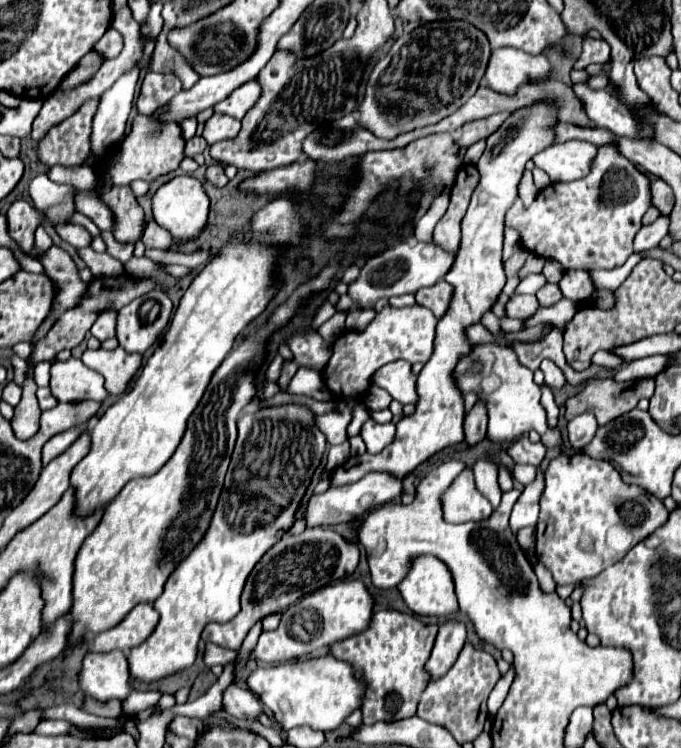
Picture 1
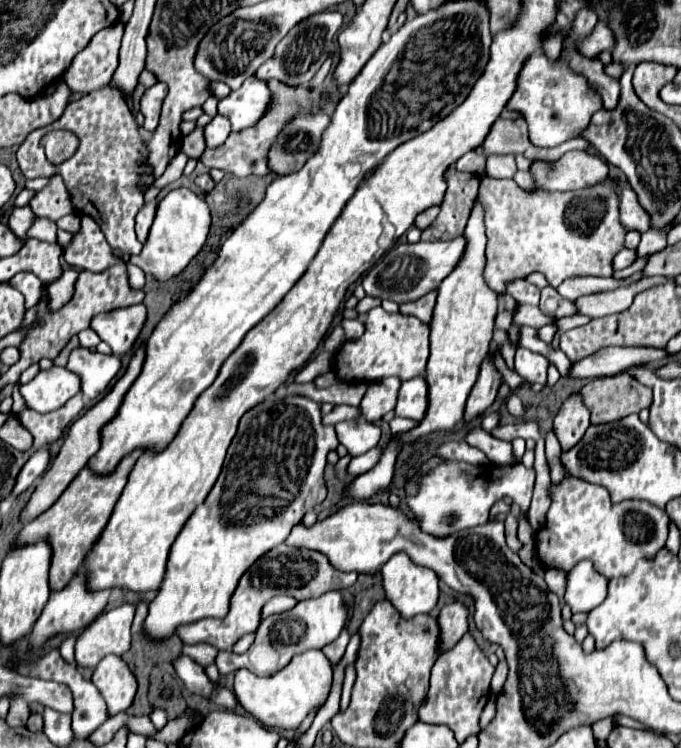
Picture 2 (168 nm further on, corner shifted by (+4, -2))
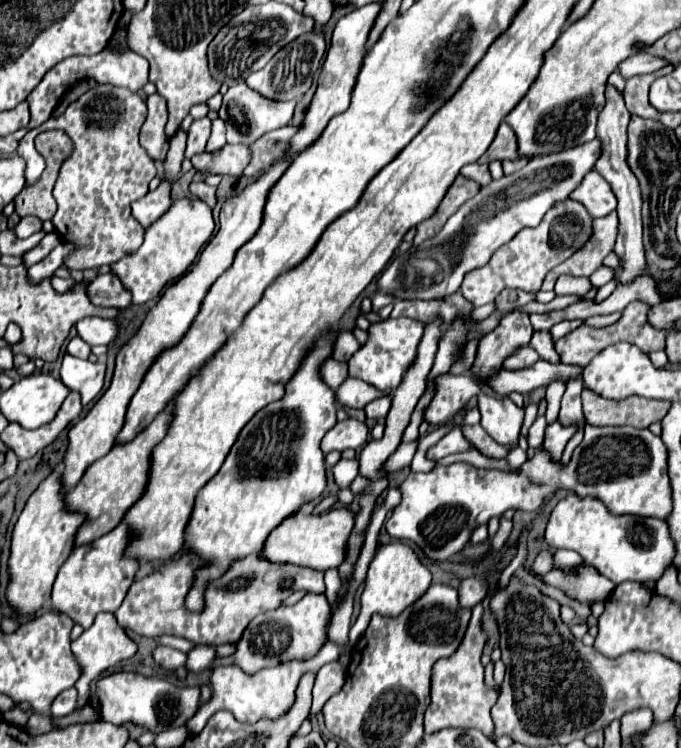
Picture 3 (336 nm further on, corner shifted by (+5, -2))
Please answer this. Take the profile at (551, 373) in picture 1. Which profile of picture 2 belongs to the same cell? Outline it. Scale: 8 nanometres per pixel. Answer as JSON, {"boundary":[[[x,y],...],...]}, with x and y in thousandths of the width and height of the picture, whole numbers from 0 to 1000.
{"boundary":[[[759,465],[759,471],[756,471],[756,497],[762,503],[777,508],[780,513],[791,511],[791,513],[800,516],[803,492],[806,492],[806,484],[803,484],[800,476],[780,471],[780,468],[771,468],[771,465]]]}

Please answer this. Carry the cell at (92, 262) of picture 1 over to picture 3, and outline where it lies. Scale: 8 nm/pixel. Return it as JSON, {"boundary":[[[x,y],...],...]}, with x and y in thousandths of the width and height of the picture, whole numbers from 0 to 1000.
{"boundary":[[[47,289],[32,291],[32,294],[26,297],[26,302],[21,305],[21,310],[23,310],[26,318],[41,318],[44,313],[50,313],[50,310],[56,310],[56,307],[62,307],[62,297],[59,297],[56,291],[47,291]]]}

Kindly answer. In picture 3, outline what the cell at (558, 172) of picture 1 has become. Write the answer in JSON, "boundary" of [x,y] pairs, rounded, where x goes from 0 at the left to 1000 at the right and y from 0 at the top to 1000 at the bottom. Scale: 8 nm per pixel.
{"boundary":[[[866,227],[858,235],[858,243],[840,254],[837,265],[855,270],[872,291],[881,291],[905,278],[905,262],[899,259],[899,251],[893,243],[887,243],[887,238],[881,238],[881,233],[875,233],[875,227]]]}

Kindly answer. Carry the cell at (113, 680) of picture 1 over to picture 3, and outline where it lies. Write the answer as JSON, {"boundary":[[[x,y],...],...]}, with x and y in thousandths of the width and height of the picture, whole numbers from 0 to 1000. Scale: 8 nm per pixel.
{"boundary":[[[167,898],[156,901],[141,914],[141,930],[147,939],[150,963],[164,968],[200,965],[223,979],[238,979],[244,971],[270,971],[270,965],[288,952],[294,920],[261,920],[241,906],[214,906],[197,898]]]}

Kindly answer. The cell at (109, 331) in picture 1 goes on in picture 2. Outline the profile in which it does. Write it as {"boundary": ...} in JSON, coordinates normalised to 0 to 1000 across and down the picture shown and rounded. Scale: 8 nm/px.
{"boundary":[[[122,441],[116,444],[116,463],[122,465],[140,465],[148,457],[148,452],[142,452],[142,447],[137,447],[137,441]]]}

